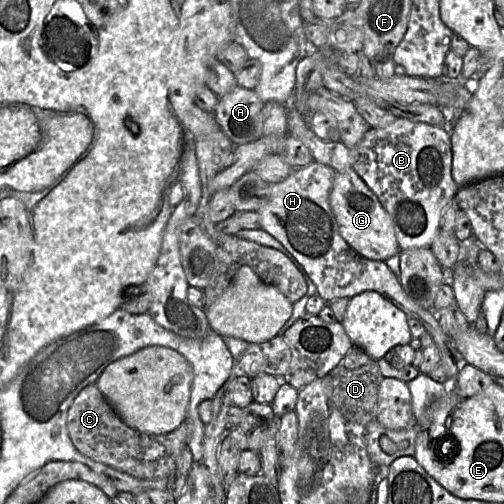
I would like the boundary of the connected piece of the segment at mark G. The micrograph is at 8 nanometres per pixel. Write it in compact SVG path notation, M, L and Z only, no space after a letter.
M353 169L336 172L329 203L341 237L363 257L386 261L401 251L389 214Z

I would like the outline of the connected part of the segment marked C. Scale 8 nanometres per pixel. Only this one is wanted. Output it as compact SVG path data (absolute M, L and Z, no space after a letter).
M96 384L84 387L68 410L67 430L75 448L84 456L116 468L143 480L168 479L177 467L177 458L188 447L188 428L185 423L167 434L146 434L128 426L114 411Z

